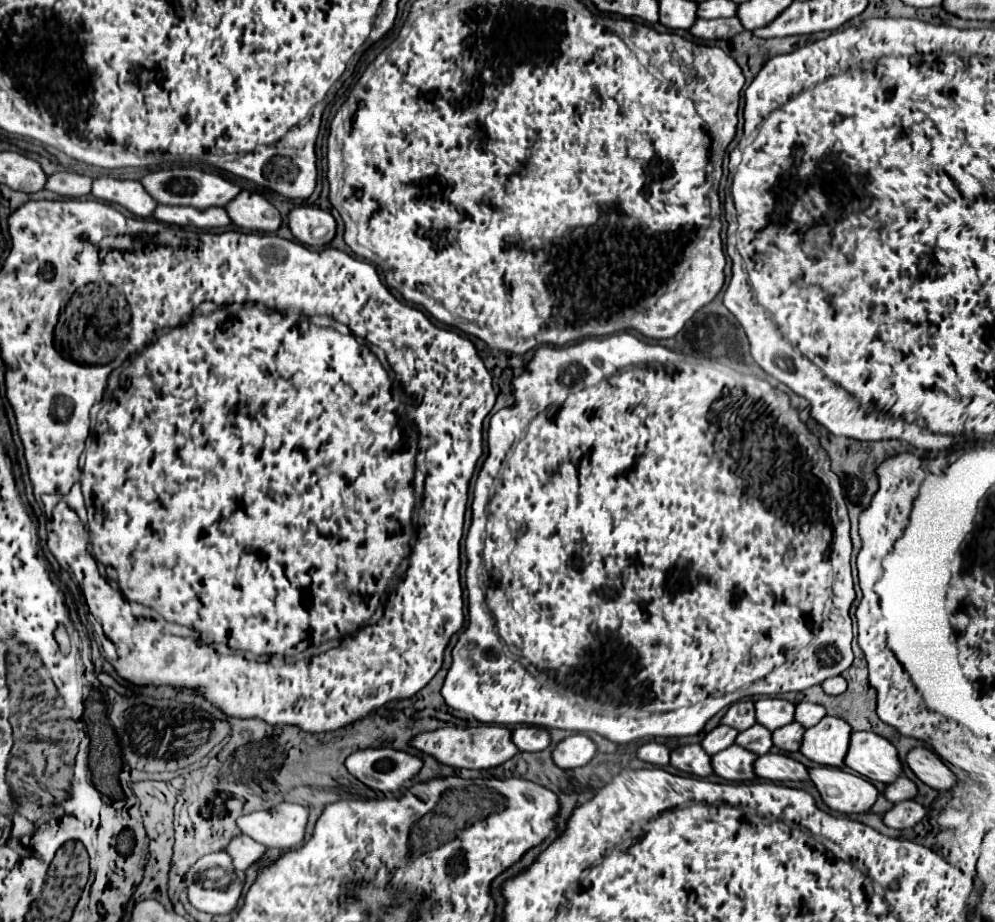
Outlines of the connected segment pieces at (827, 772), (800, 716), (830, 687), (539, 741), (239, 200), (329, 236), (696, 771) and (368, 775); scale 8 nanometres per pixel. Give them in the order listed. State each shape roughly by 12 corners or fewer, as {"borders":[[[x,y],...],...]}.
{"borders":[[[834,767],[810,769],[824,803],[846,815],[870,811],[870,781]],[[802,701],[796,705],[796,721],[804,727],[826,717],[824,707]],[[842,675],[826,679],[822,687],[828,695],[846,691],[848,681]],[[518,727],[512,739],[520,751],[544,751],[544,727]],[[242,191],[224,209],[246,231],[274,233],[278,209],[256,191]],[[292,209],[288,227],[300,243],[324,247],[336,237],[332,213]],[[700,745],[672,751],[670,763],[690,775],[710,777],[712,757]],[[392,747],[356,751],[348,771],[370,789],[402,791],[422,757]]]}

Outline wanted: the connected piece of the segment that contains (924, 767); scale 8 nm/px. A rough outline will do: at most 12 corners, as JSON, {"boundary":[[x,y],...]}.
{"boundary":[[926,747],[912,749],[906,765],[936,791],[952,791],[956,775]]}

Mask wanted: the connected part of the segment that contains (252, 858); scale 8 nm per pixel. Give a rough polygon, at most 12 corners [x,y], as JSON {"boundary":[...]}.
{"boundary":[[240,835],[226,851],[234,867],[246,871],[262,861],[268,849]]}

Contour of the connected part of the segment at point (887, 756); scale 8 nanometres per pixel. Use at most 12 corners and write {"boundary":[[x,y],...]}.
{"boundary":[[872,731],[852,735],[844,763],[870,781],[894,783],[898,749]]}

